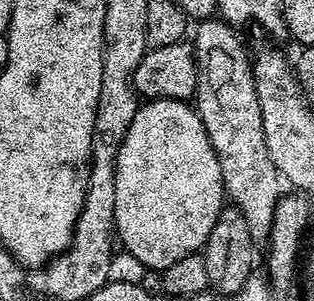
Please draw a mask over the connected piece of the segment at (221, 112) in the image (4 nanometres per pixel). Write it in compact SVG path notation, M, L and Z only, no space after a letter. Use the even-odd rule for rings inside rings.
M219 17L201 19L195 24L194 54L196 56L196 94L194 106L206 133L210 137L210 145L214 145L214 153L218 157L218 165L222 169L224 194L231 206L237 207L246 217L246 225L250 228L253 244L264 245L268 242L268 234L274 221L274 209L281 195L285 194L286 183L280 177L280 170L270 161L270 149L266 149L266 133L262 125L262 105L258 105L258 89L254 81L254 73L250 62L250 54L239 39L237 28L225 23Z

